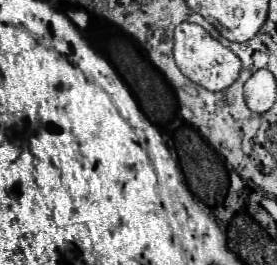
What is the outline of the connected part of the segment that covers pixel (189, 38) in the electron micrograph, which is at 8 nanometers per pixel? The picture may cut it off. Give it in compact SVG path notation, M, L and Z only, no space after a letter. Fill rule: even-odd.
M181 23L175 27L175 63L183 75L187 75L193 83L209 89L209 91L223 91L239 79L241 59L217 39L213 39L201 25L195 23Z

